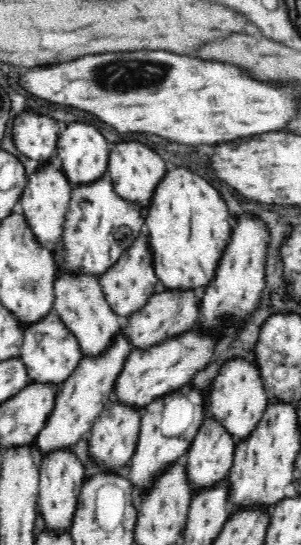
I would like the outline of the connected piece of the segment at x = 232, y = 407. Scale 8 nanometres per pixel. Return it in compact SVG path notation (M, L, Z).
M234 359L227 362L222 372L213 382L209 392L212 411L212 420L226 431L235 441L236 447L241 447L246 440L257 430L261 420L264 419L266 409L269 407L266 391L262 388L262 381L258 378L258 369L252 360Z

